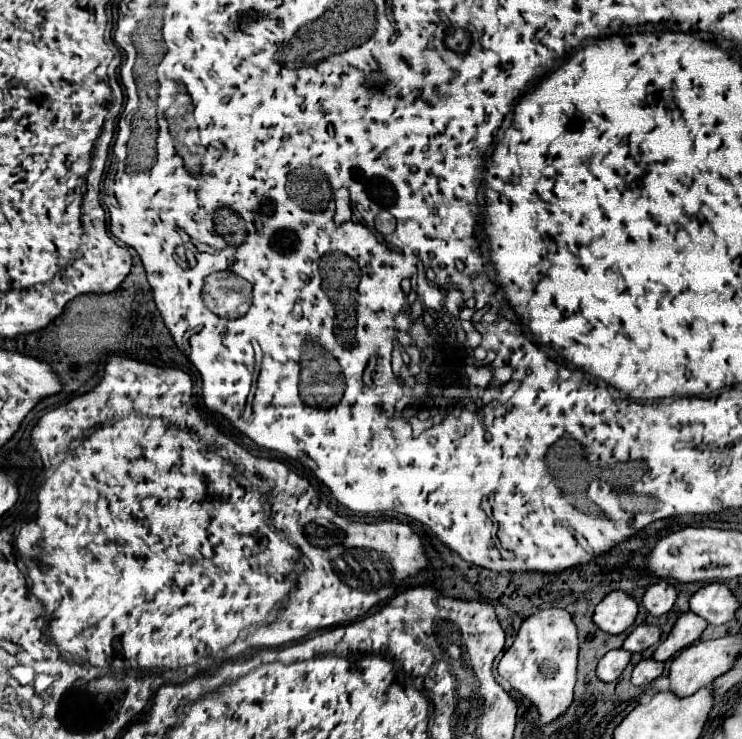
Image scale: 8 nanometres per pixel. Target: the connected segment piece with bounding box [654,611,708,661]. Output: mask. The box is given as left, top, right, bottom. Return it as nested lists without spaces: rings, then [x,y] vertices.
[[[684,611],[678,615],[672,631],[668,633],[668,637],[656,647],[654,651],[654,659],[656,661],[668,661],[672,659],[678,651],[682,651],[684,647],[692,645],[694,641],[698,641],[698,637],[702,635],[702,631],[706,629],[706,621],[702,617],[698,617],[692,611]]]

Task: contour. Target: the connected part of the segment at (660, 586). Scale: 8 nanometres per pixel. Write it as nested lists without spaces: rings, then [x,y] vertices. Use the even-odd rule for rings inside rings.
[[[666,581],[650,585],[646,589],[644,597],[642,597],[642,605],[654,617],[660,617],[660,615],[668,613],[672,609],[674,601],[676,601],[676,589],[670,583],[666,583]]]

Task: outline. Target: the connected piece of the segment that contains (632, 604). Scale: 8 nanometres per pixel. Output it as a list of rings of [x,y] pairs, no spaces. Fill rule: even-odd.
[[[612,591],[606,595],[594,609],[592,621],[606,633],[622,633],[626,631],[638,613],[638,603],[626,595],[624,591]]]

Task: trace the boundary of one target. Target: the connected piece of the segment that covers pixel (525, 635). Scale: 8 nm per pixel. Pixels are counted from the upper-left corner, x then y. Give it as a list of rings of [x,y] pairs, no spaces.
[[[540,609],[524,619],[512,647],[498,663],[498,673],[510,681],[510,685],[528,697],[540,711],[540,721],[550,723],[562,715],[572,703],[576,683],[576,659],[578,659],[578,635],[576,625],[566,609]]]

